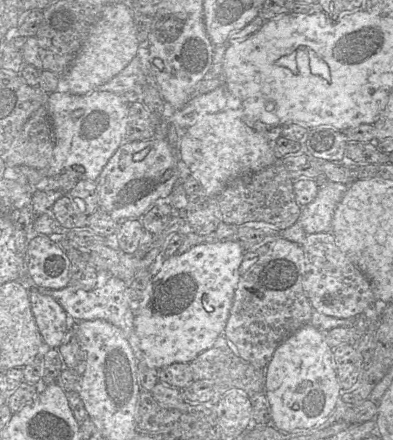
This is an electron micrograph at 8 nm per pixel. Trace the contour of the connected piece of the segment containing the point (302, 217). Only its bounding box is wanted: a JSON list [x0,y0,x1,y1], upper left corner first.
[298,180,349,234]

